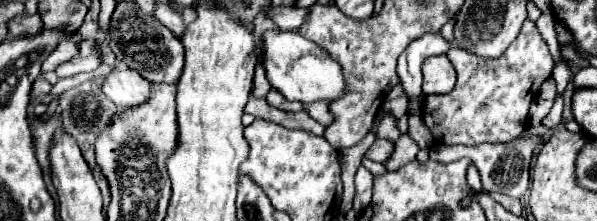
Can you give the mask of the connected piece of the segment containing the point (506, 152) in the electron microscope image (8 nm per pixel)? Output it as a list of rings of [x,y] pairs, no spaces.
[[[530,137],[530,139],[516,139],[516,141],[508,141],[508,143],[484,143],[484,145],[476,145],[476,147],[466,147],[466,157],[472,159],[472,163],[476,165],[480,179],[482,179],[482,189],[486,193],[498,191],[498,193],[506,193],[510,197],[520,199],[526,189],[528,189],[528,167],[530,167],[530,157],[534,147],[540,143],[540,137]]]

